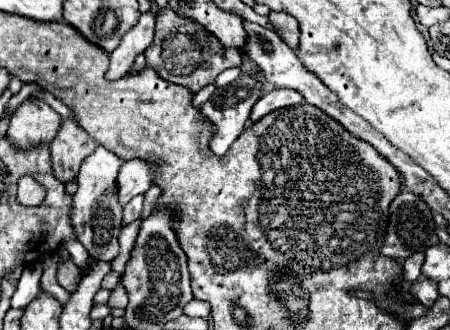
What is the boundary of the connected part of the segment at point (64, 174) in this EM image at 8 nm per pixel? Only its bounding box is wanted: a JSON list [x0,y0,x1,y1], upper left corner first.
[50,119,98,183]

